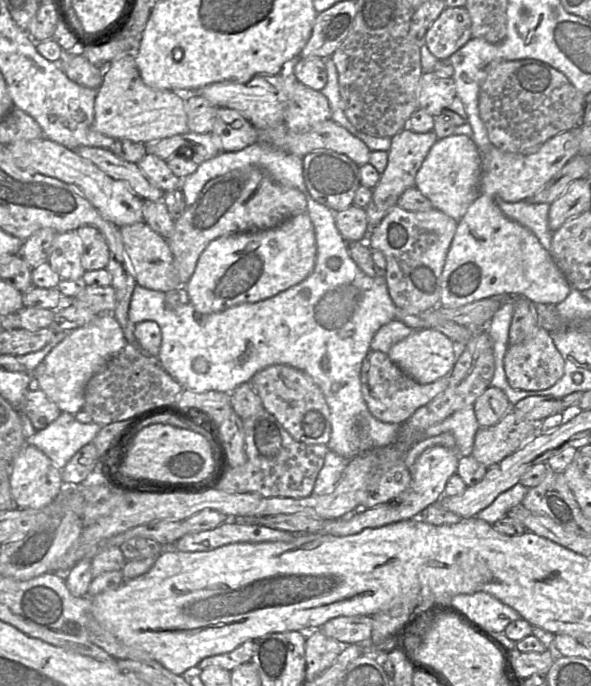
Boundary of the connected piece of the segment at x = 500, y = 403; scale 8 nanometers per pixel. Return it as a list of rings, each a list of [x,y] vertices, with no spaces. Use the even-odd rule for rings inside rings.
[[[489,386],[474,404],[475,416],[482,428],[494,426],[510,410],[511,404],[505,393],[492,386]]]

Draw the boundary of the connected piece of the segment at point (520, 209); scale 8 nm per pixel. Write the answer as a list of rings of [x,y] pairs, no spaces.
[[[502,199],[494,201],[506,217],[531,230],[543,248],[550,252],[553,236],[548,224],[550,204],[530,203],[527,200],[514,203]]]

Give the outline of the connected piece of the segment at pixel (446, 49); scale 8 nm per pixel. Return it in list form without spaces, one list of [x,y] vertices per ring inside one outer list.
[[[446,7],[432,23],[424,44],[437,59],[448,59],[470,39],[471,19],[464,7]]]

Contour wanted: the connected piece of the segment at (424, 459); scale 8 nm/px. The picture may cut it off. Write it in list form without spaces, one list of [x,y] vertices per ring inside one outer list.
[[[433,446],[426,449],[409,469],[411,481],[402,494],[388,503],[373,508],[359,509],[348,517],[330,521],[317,533],[348,536],[357,534],[366,528],[378,528],[387,524],[420,517],[425,508],[441,499],[448,479],[456,474],[458,461],[459,455],[454,449],[442,446]]]

